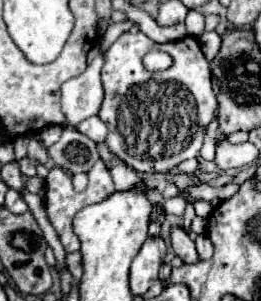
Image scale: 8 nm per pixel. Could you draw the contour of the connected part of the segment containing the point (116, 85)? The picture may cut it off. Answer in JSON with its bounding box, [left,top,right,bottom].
[99,32,217,172]

